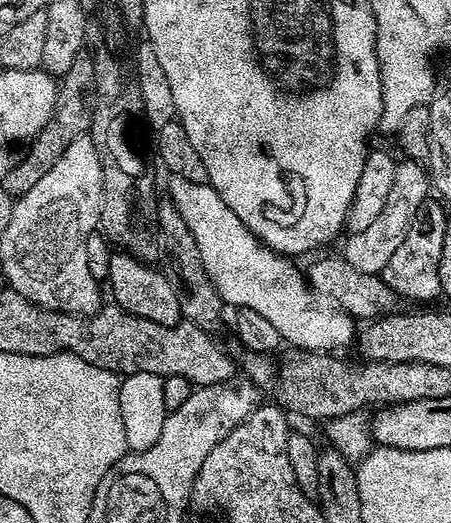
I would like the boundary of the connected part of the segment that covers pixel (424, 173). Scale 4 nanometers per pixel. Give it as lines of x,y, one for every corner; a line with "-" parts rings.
417,161
398,162
391,190
387,196
387,205
383,205
379,217
375,217
375,222
368,229
363,229
363,233
355,233
346,238
343,258
351,265
355,265
355,269
380,275
387,261
391,261
395,249
403,245
403,237
407,233
407,225
411,225
411,217
415,217
415,209
419,209
419,205
423,205
423,201
430,198
430,195
431,180
428,170

